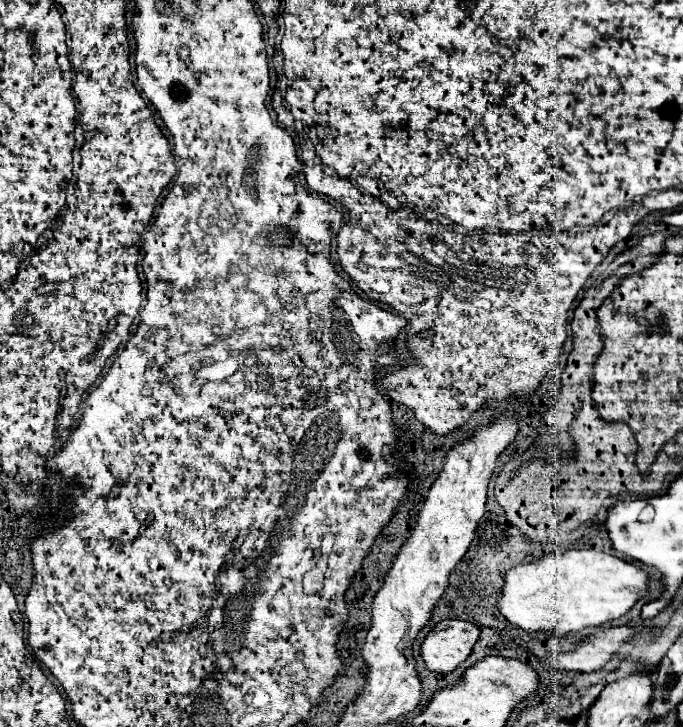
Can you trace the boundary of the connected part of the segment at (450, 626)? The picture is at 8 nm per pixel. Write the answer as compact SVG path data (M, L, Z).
M444 620L422 642L422 658L430 670L450 674L470 656L478 638L480 628L476 624Z

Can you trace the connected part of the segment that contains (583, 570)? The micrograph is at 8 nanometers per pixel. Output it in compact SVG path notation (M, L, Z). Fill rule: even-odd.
M596 550L552 552L536 562L512 568L506 574L502 598L498 602L504 618L532 632L546 632L560 640L588 626L604 626L624 616L642 596L648 594L650 574L612 554Z

